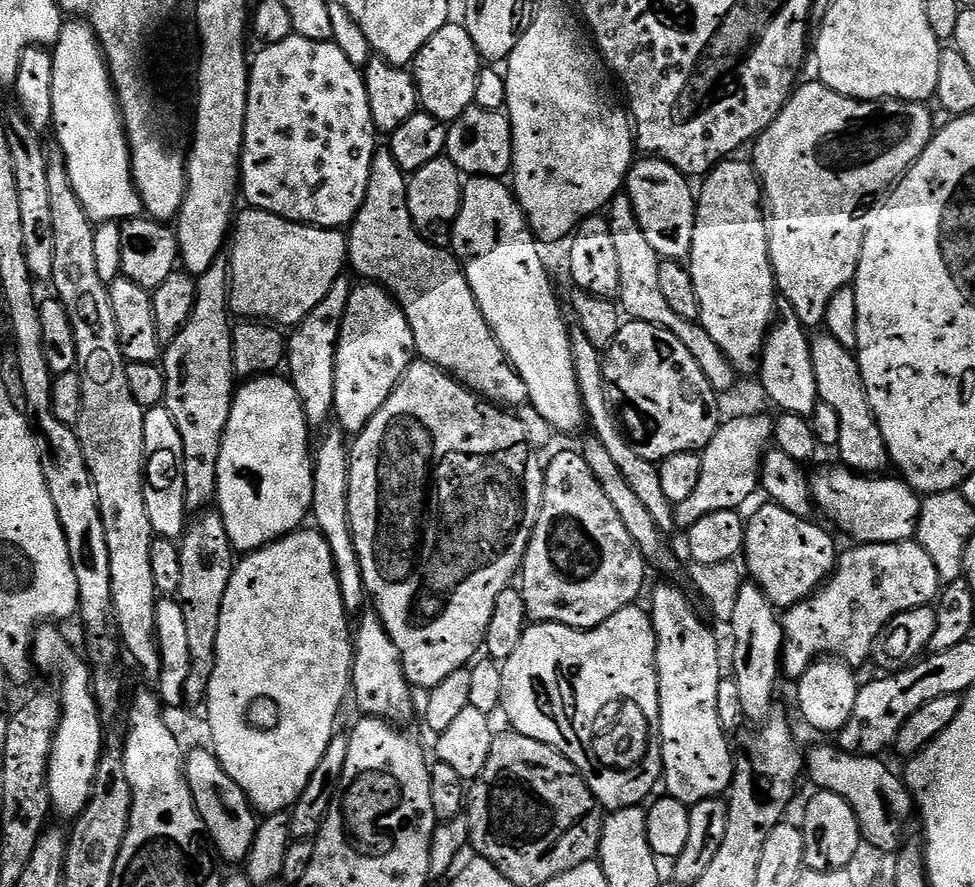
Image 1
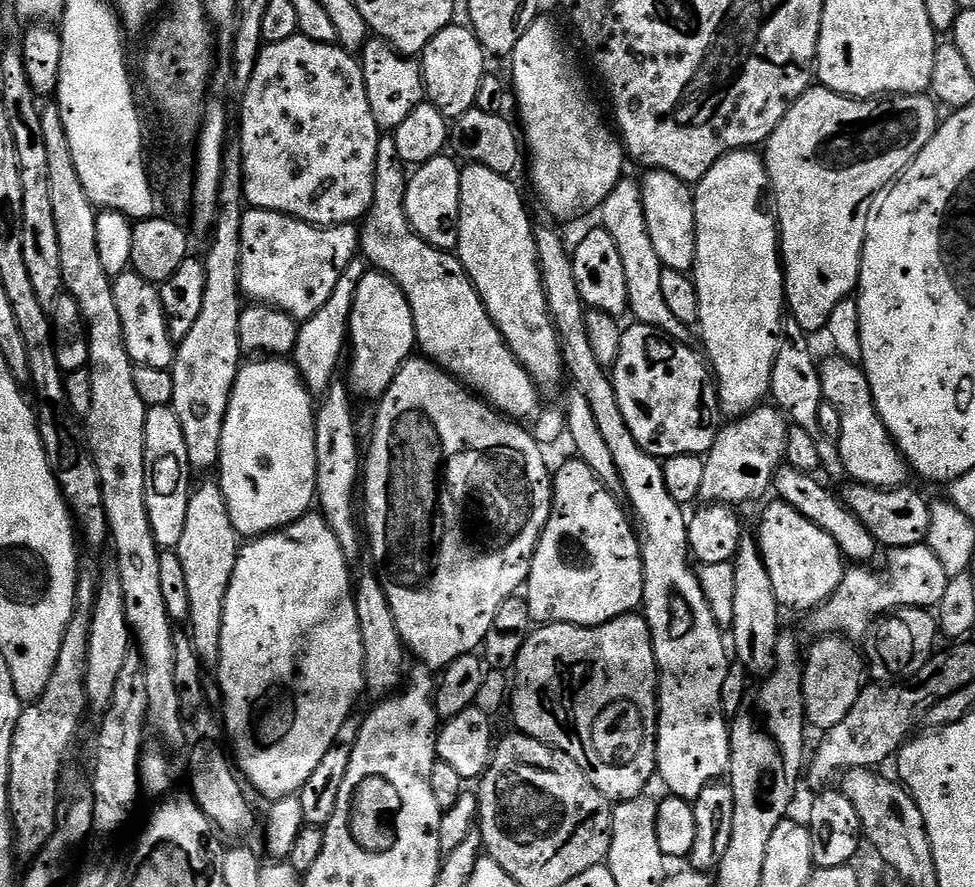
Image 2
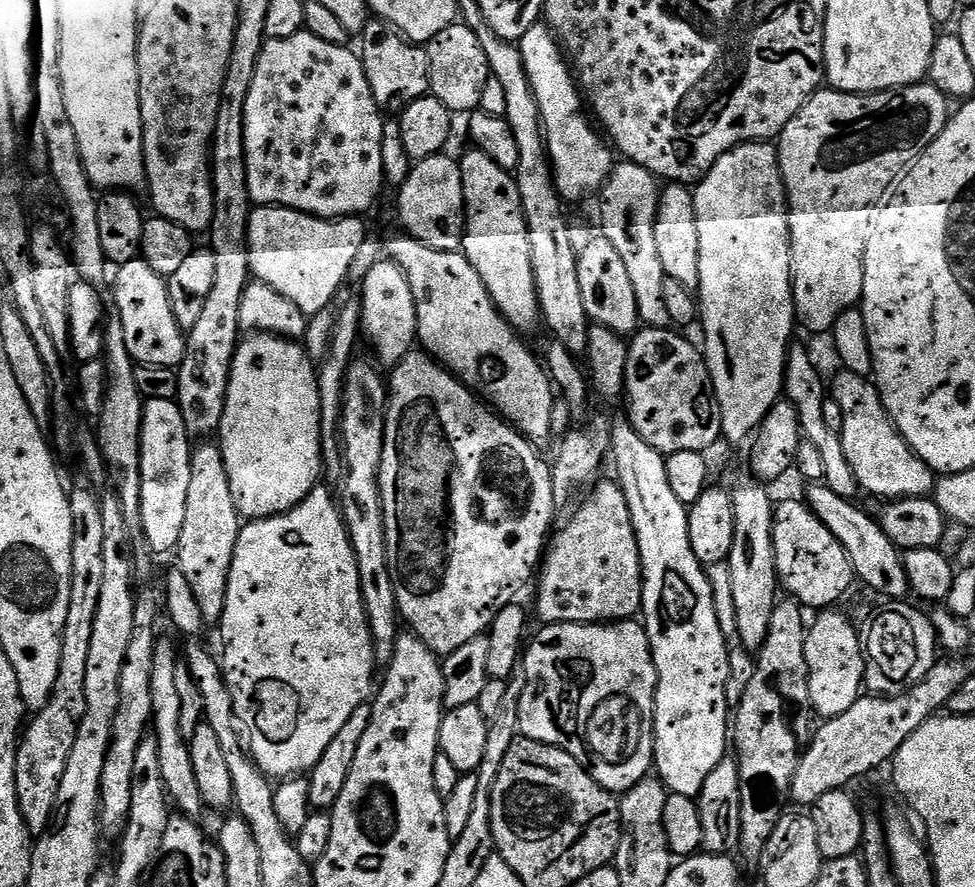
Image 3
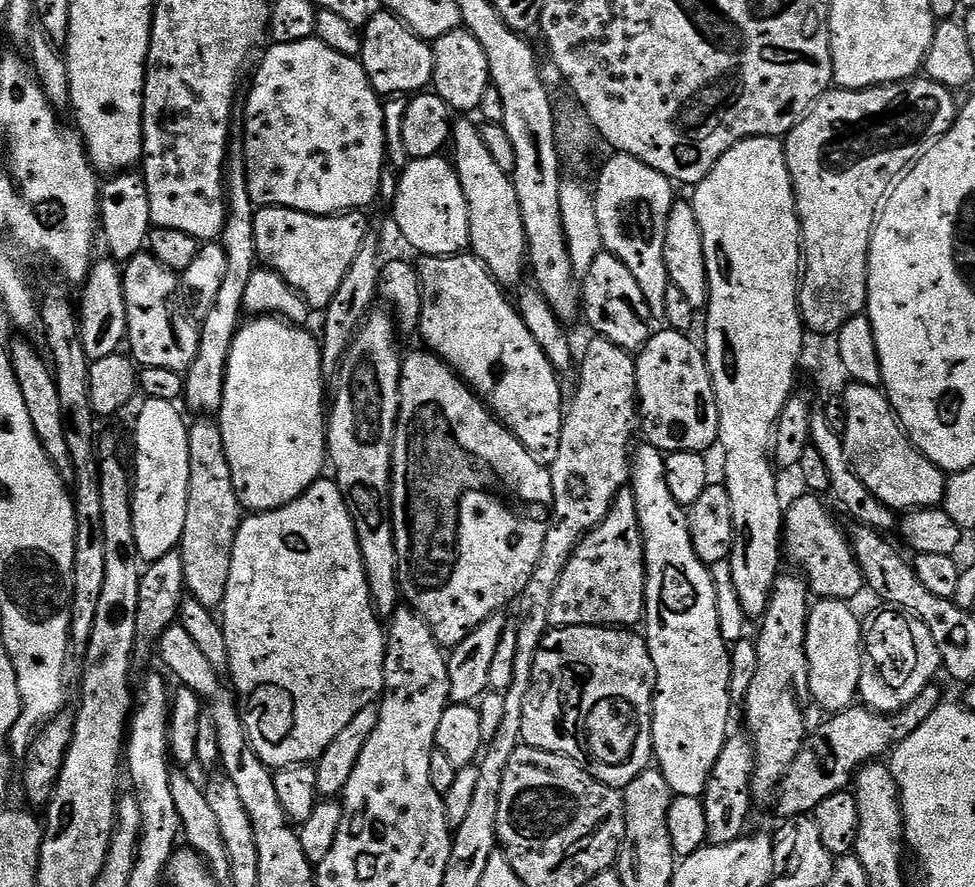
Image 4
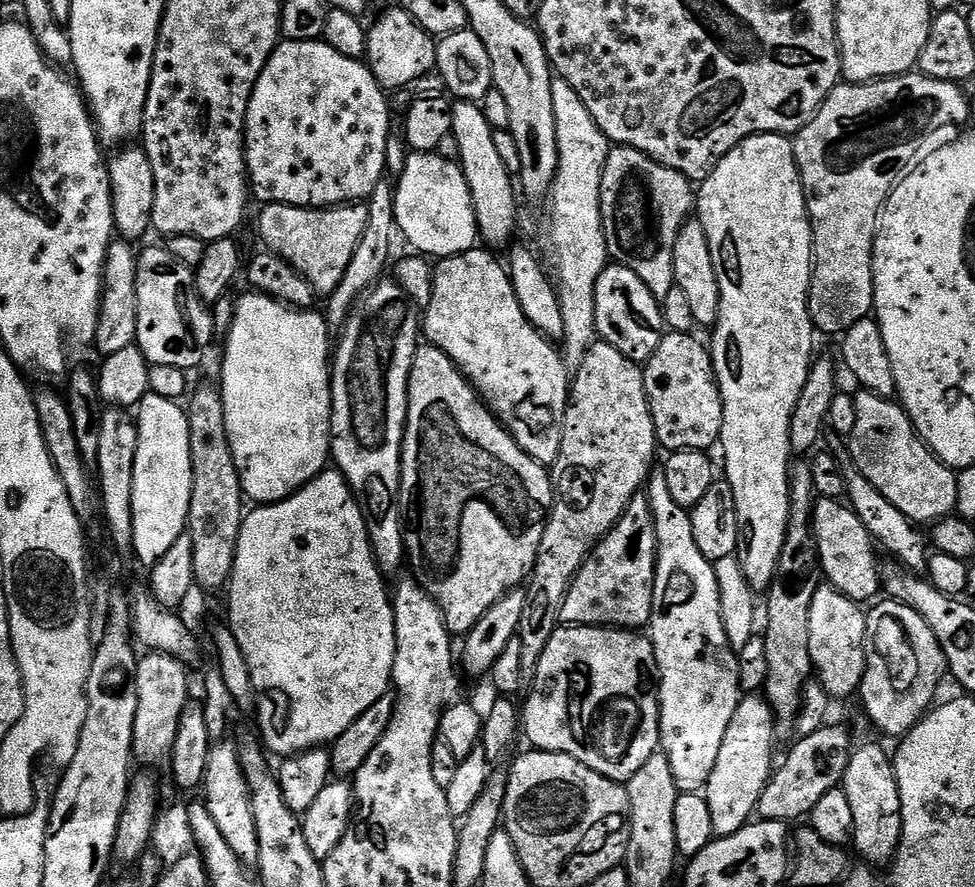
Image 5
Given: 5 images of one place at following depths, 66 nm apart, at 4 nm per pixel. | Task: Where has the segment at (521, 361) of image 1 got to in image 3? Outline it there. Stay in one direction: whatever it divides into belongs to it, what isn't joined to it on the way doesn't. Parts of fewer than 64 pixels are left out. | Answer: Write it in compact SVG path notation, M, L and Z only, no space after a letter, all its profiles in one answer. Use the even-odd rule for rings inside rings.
M468 150L460 160L460 192L464 195L464 256L478 270L504 321L521 333L528 332L542 317L530 266L530 234L515 175L502 170L494 158Z

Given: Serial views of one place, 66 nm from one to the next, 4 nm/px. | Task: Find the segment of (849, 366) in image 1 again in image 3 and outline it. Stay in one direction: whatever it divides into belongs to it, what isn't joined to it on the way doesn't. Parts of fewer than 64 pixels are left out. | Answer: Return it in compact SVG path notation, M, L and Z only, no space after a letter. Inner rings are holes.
M840 370L830 380L830 398L838 402L842 410L842 430L838 433L842 450L846 450L846 462L854 470L854 478L861 489L872 496L884 496L885 501L904 500L908 496L927 497L936 487L937 477L912 453L912 448L888 417L875 383L869 377Z

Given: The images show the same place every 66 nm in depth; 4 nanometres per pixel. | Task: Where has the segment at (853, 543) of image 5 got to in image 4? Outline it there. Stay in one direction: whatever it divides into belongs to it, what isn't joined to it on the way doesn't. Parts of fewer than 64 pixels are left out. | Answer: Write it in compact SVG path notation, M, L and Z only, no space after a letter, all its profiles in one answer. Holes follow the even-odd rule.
M803 494L791 505L787 505L784 513L784 531L782 533L782 548L797 564L813 597L820 600L855 601L855 596L865 591L864 575L856 555L852 552L852 542L847 531L836 525L834 517L828 513L821 497L816 494Z

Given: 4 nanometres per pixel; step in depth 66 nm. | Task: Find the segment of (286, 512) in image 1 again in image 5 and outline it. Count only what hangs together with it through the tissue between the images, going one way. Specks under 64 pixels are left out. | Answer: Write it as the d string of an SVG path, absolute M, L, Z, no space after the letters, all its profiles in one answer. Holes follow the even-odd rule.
M263 294L248 295L234 304L218 387L241 493L257 505L277 504L325 471L330 460L330 329L316 310L281 304Z

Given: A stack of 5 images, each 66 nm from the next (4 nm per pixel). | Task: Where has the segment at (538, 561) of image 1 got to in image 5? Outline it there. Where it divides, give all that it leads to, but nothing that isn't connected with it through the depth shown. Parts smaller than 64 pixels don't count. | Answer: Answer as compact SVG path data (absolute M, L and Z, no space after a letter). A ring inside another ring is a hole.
M637 494L626 506L620 521L596 543L592 555L576 572L568 593L558 605L558 620L564 626L599 626L621 630L640 630L652 618L654 578L656 577L656 531L647 495Z

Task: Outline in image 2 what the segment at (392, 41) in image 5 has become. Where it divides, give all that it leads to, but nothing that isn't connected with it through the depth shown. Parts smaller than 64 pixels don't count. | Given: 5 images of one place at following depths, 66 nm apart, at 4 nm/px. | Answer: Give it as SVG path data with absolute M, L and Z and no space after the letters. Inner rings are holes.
M370 38L360 52L363 81L374 122L382 132L393 132L407 115L425 101L424 79L419 63L403 57L391 45L379 38Z

